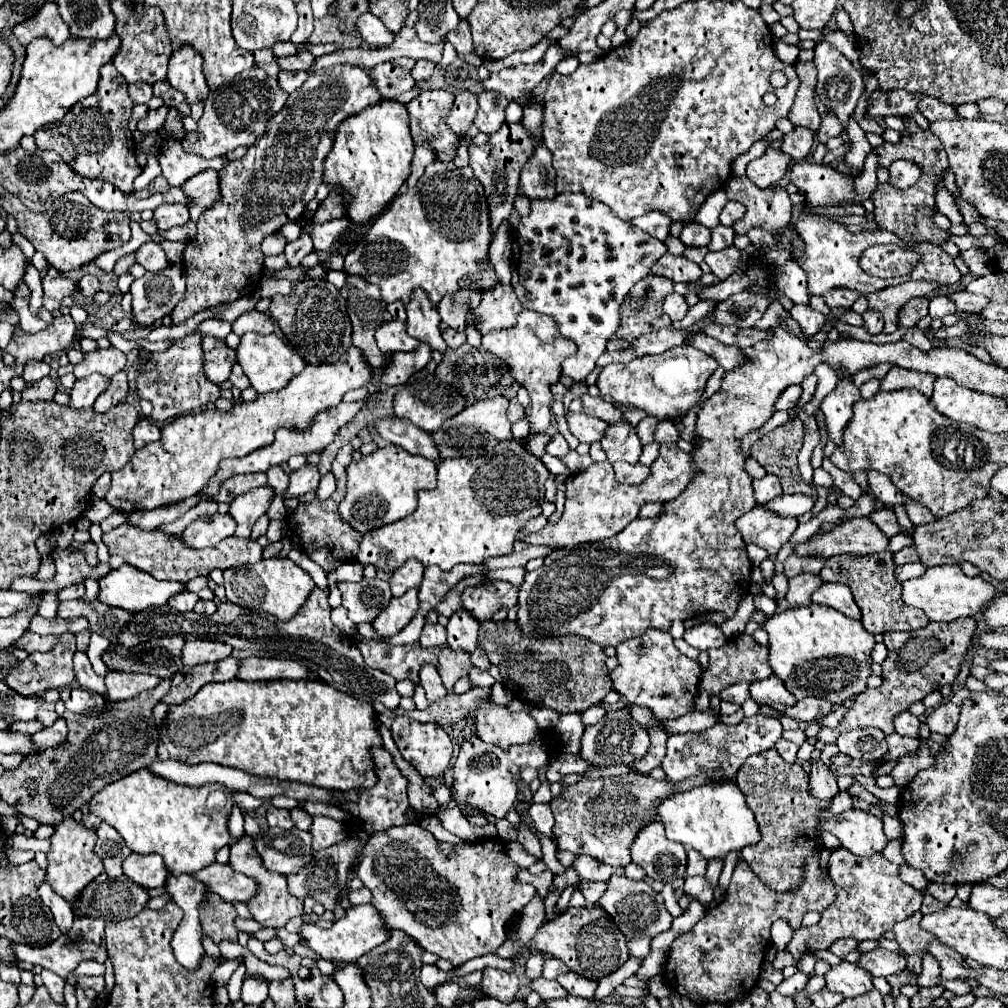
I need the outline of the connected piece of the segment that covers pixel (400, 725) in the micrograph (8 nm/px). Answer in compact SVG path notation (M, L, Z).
M406 715L392 719L392 739L402 757L422 775L442 775L452 757L452 741L436 723L420 723Z

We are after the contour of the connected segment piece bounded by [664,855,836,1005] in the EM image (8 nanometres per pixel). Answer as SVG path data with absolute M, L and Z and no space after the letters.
M820 855L810 857L804 863L804 883L800 889L780 893L764 883L752 873L746 861L738 861L730 887L726 889L724 901L706 913L692 931L680 935L670 945L670 955L666 961L666 979L684 997L694 1003L730 1003L738 995L750 993L756 987L762 969L764 951L770 945L770 927L778 919L786 919L796 931L802 923L804 913L822 913L832 905L836 889L832 879L822 871Z

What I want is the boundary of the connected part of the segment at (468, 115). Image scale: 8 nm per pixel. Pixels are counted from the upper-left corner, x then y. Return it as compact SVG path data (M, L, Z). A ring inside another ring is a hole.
M462 91L462 93L456 93L456 101L454 101L454 107L448 115L448 125L450 129L464 137L464 133L468 131L468 127L474 123L474 117L476 117L476 109L478 109L478 103L476 103L476 95L470 93L470 91Z

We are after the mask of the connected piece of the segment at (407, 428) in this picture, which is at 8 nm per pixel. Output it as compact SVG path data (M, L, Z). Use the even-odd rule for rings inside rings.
M388 417L376 425L376 431L388 443L404 447L408 453L414 453L414 455L426 457L434 463L440 463L440 449L436 449L436 441L432 441L432 435L426 433L424 429L418 429L410 421L404 421L398 417Z

